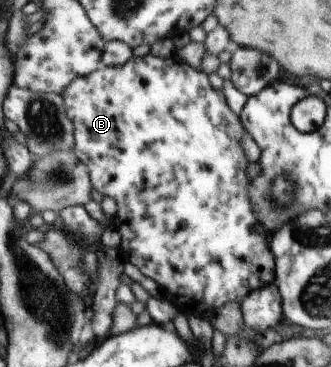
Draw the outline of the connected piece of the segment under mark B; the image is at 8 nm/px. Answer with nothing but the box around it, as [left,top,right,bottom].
[59,53,275,315]

